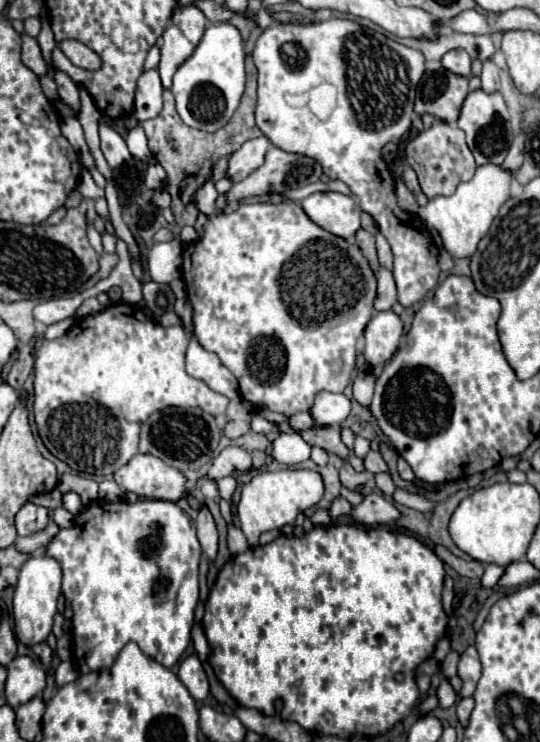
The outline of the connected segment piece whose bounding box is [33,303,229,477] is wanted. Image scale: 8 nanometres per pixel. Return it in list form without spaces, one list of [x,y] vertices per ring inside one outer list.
[[[115,303],[97,315],[81,317],[63,337],[43,341],[35,357],[33,415],[45,447],[75,471],[109,477],[137,453],[141,425],[157,409],[201,407],[215,417],[223,415],[229,399],[187,375],[187,345],[189,335],[183,327],[163,327],[129,303]]]

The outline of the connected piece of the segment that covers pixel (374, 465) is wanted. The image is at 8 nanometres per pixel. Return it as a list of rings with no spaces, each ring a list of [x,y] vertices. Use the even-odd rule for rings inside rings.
[[[369,451],[363,463],[365,463],[365,469],[367,469],[369,473],[387,471],[387,465],[385,465],[385,461],[383,461],[383,457],[381,457],[381,453],[379,453],[379,451]]]

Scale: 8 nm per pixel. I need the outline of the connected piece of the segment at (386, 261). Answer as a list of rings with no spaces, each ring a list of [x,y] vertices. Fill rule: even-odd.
[[[381,233],[375,235],[377,237],[377,255],[379,255],[379,263],[387,269],[393,267],[393,253],[391,253],[391,247],[389,247],[389,241],[385,241],[385,237]]]

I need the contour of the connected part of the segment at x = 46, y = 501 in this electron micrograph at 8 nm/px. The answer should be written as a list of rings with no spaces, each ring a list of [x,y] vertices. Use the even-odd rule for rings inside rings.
[[[53,489],[51,493],[45,493],[45,495],[35,495],[35,497],[31,497],[31,501],[37,503],[37,505],[43,505],[47,509],[63,507],[63,499],[61,499],[61,491],[59,489]]]

